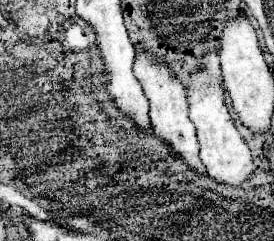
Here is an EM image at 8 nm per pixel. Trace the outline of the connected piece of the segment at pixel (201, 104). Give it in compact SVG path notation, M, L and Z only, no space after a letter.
M216 52L204 54L202 60L204 60L204 66L196 74L192 74L190 88L188 88L190 120L198 128L198 140L200 140L200 160L204 162L210 178L230 188L240 188L246 180L252 178L256 170L252 162L252 152L248 144L242 140L242 136L238 134L228 114L228 108L224 104L224 86L220 84L218 54Z

